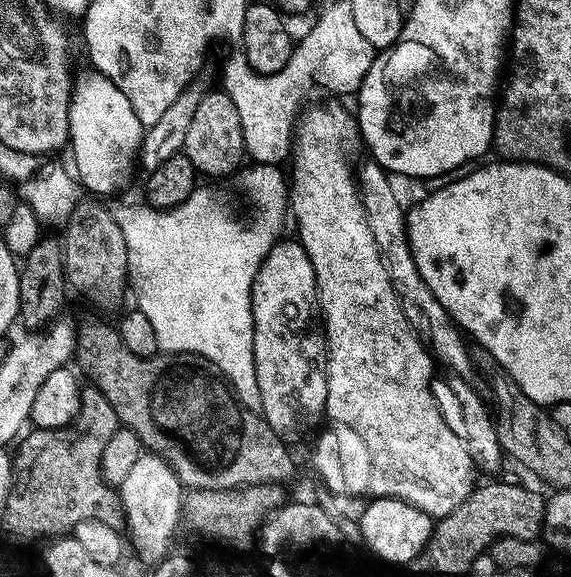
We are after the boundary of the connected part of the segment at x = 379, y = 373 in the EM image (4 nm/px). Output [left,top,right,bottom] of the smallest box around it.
[290,102,474,517]

